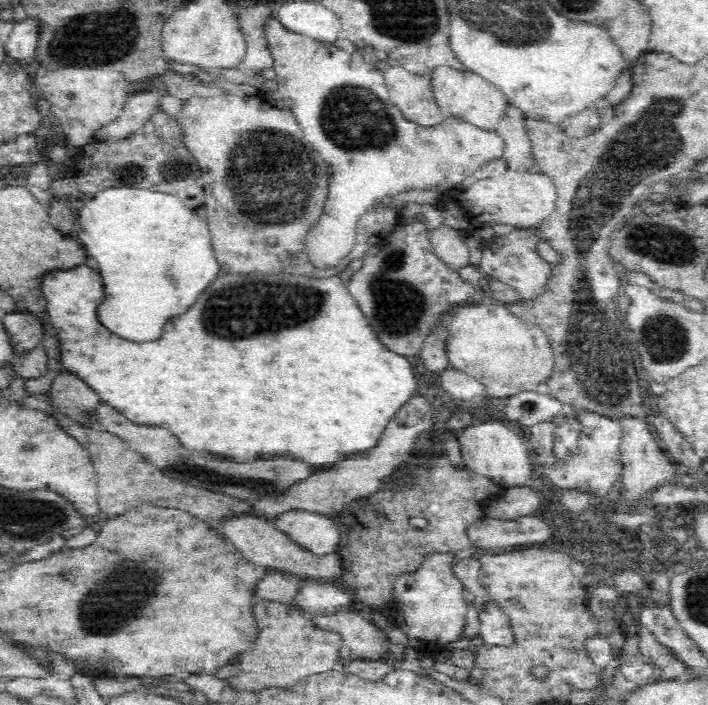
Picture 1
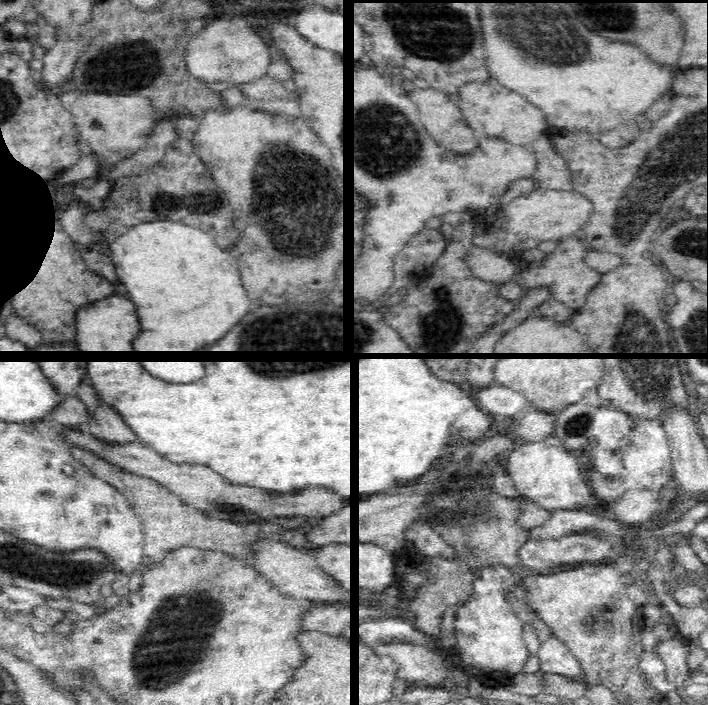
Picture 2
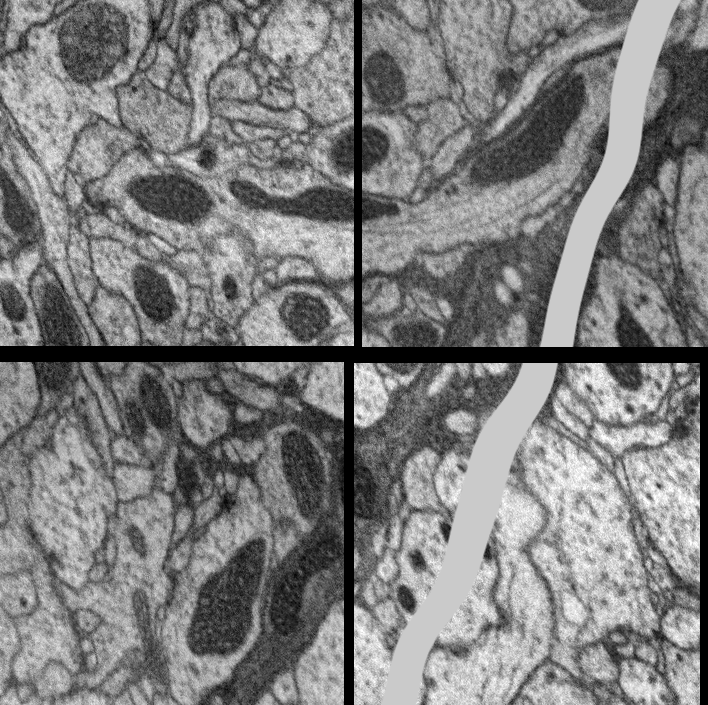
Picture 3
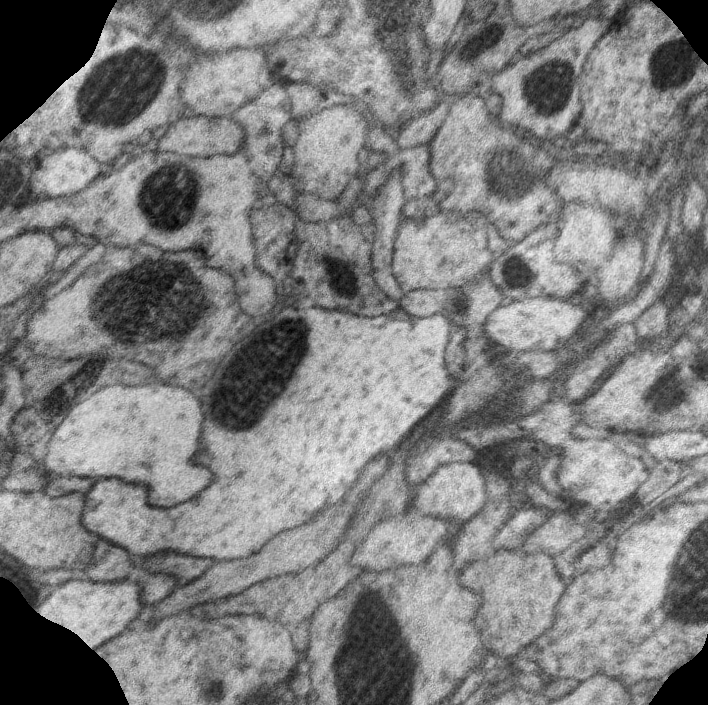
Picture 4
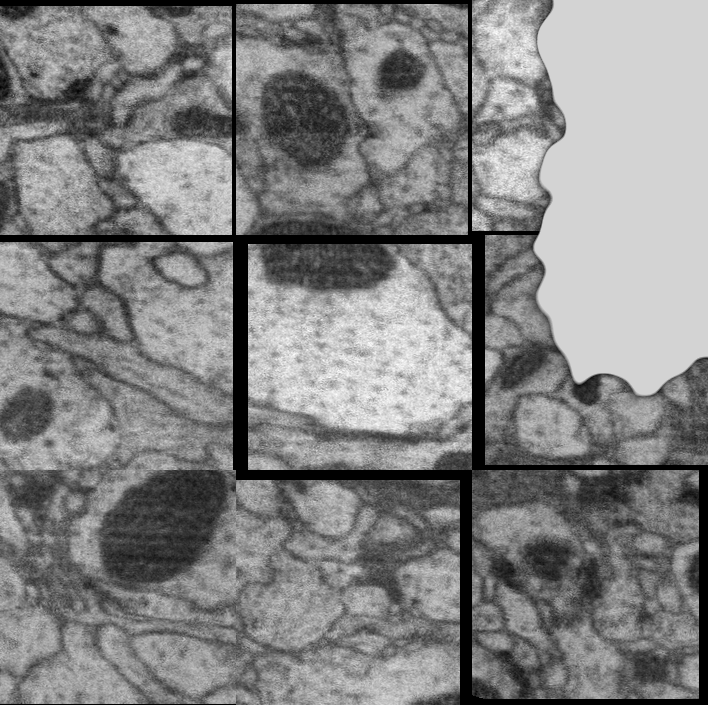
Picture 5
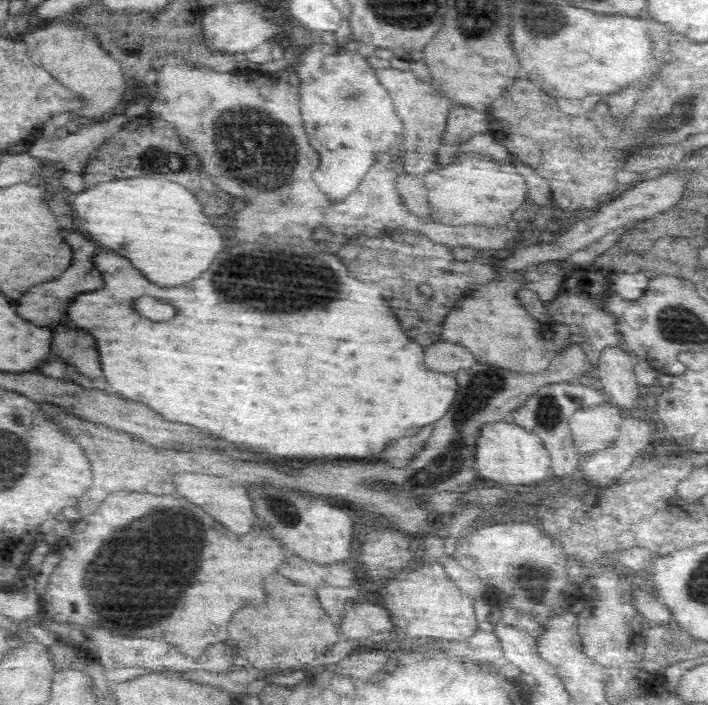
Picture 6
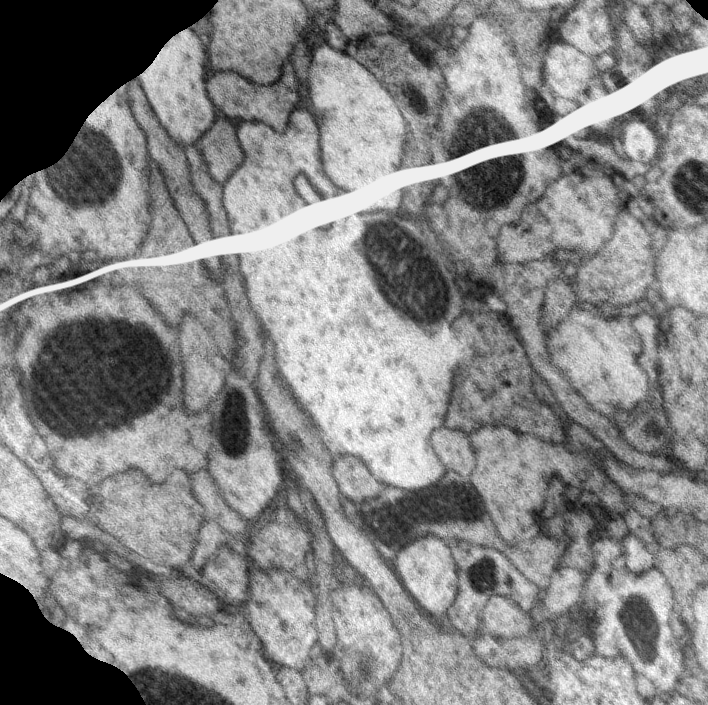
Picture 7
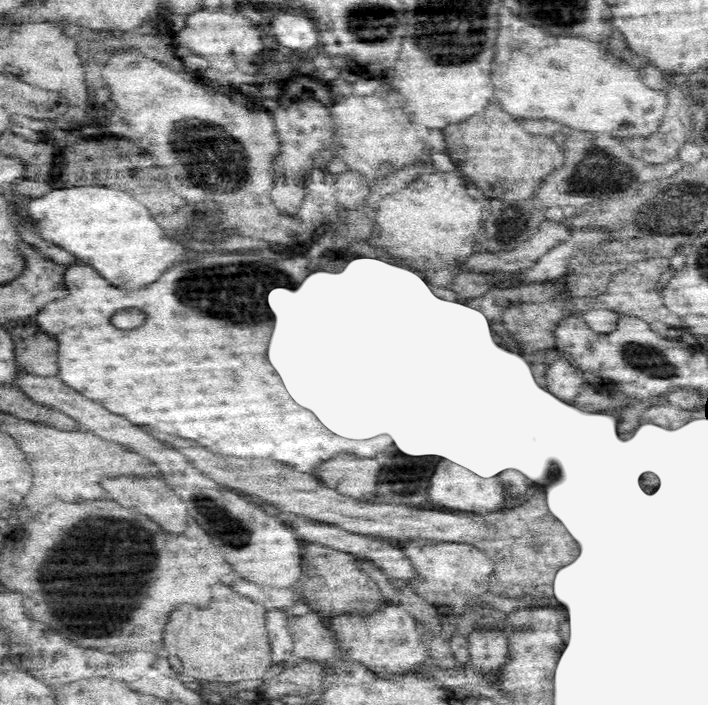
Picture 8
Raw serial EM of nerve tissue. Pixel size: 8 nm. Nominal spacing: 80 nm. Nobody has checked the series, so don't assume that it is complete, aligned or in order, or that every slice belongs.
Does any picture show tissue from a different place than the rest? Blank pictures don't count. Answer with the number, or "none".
3

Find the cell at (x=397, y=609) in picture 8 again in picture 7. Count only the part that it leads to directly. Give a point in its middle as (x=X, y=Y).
(x=284, y=616)

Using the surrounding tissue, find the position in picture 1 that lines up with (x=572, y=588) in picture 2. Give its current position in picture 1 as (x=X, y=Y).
(x=517, y=563)

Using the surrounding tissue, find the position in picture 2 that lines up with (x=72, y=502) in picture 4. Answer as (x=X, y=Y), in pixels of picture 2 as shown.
(x=95, y=287)

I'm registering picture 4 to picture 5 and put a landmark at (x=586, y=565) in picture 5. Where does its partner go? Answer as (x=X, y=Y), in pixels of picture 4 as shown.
(x=693, y=364)

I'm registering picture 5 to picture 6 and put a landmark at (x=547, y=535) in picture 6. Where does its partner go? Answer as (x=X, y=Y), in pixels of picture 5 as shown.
(x=562, y=508)

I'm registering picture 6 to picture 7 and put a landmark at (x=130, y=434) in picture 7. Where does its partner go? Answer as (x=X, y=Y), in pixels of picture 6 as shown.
(x=212, y=575)

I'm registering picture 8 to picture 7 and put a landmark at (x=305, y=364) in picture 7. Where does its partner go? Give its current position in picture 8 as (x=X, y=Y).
(x=231, y=437)

